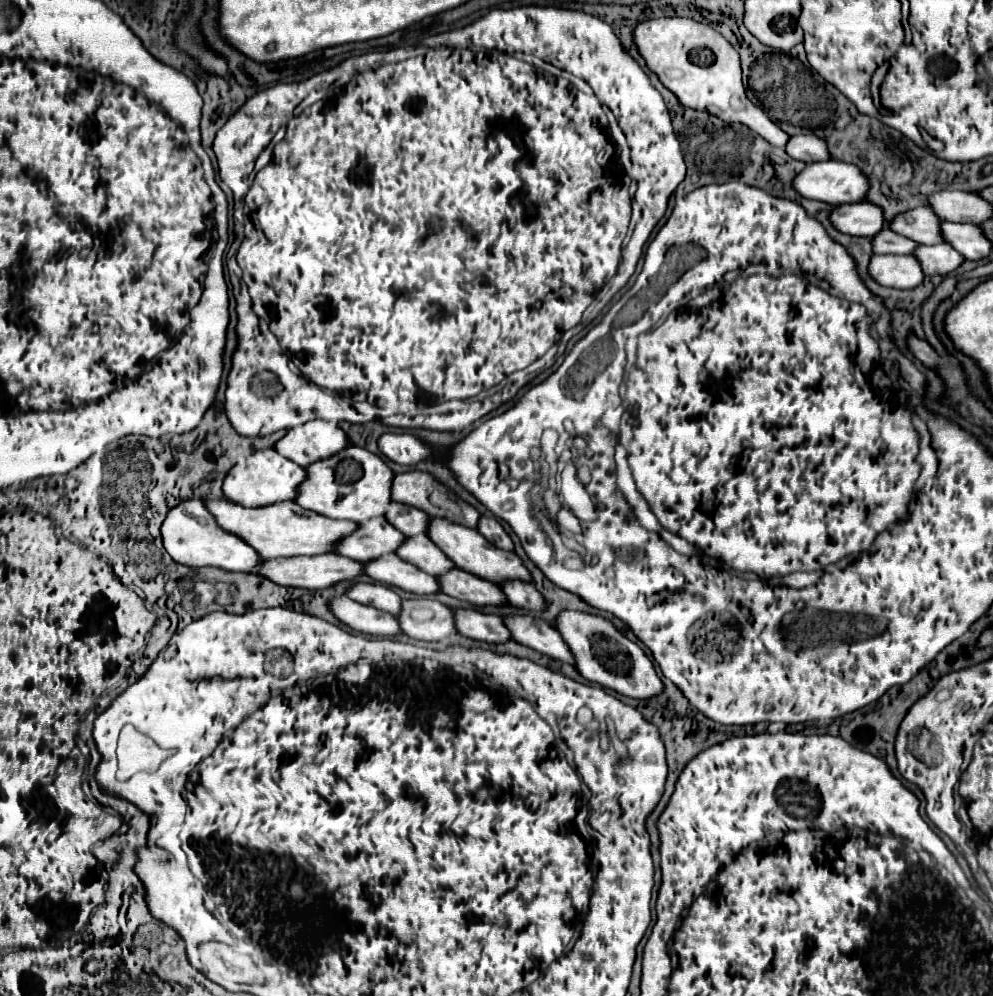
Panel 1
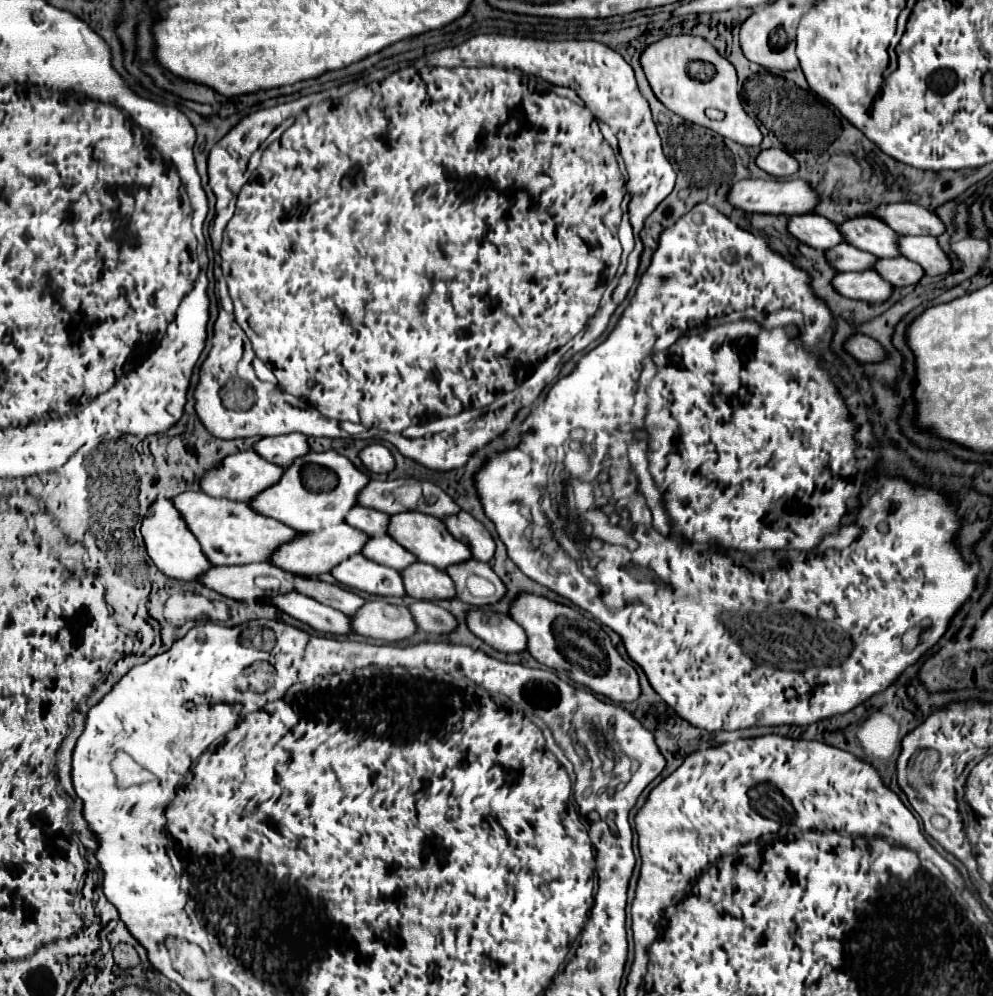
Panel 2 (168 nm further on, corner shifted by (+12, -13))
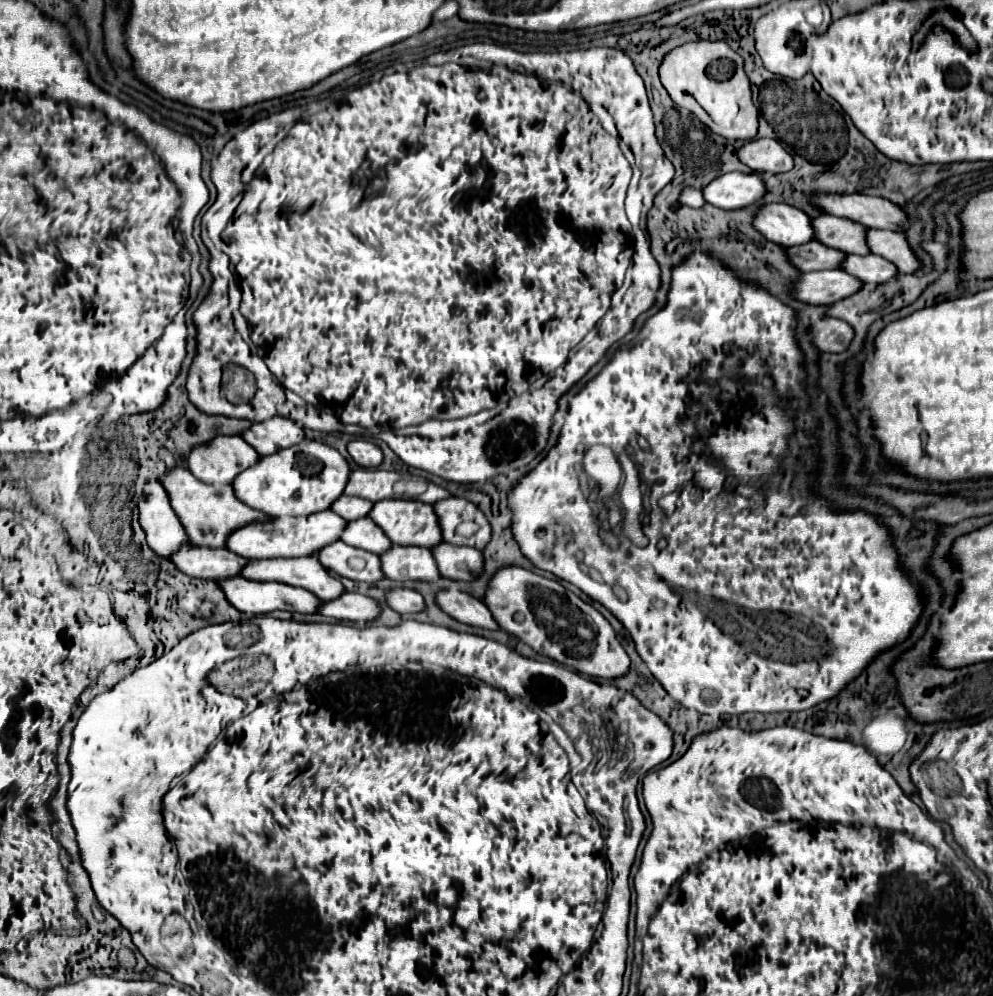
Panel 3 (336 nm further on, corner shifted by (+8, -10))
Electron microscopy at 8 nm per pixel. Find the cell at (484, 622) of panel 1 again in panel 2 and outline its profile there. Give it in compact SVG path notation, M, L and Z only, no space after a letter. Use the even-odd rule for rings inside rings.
M417 601L409 607L417 627L425 633L431 633L431 635L449 635L457 629L457 619L441 609L439 605L435 603L429 603L429 601Z

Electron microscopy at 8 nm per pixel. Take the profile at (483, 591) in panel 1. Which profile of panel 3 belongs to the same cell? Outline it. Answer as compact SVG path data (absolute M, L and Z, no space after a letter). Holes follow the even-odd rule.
M391 546L391 550L379 556L383 564L385 578L393 582L403 580L435 580L439 578L439 570L431 556L431 550L423 550L419 546Z

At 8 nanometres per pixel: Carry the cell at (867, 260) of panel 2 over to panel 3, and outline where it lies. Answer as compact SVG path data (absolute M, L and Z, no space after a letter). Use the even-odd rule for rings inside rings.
M807 242L801 246L791 246L787 248L787 256L791 266L799 266L803 272L815 272L815 270L829 270L837 268L847 254L821 246L819 242Z

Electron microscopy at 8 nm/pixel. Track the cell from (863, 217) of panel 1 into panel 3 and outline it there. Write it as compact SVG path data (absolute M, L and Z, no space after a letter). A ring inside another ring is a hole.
M771 202L759 208L753 218L753 228L769 242L779 246L797 246L813 238L811 218L789 204Z

